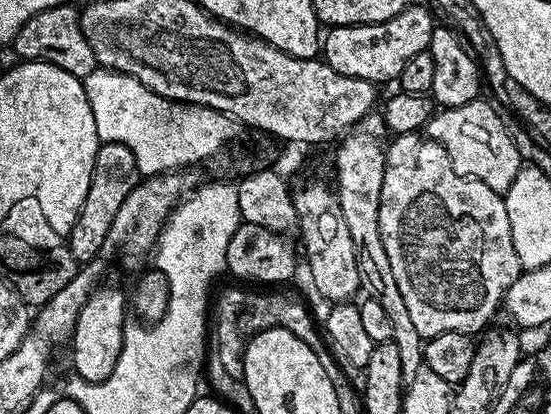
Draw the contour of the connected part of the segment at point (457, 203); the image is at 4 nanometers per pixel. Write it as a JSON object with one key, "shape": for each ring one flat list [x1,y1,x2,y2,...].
{"shape":[[421,132,397,134,391,140,386,152,384,187,380,187,380,239,384,239,384,252,388,255,389,265,392,266,392,276,396,279,396,287,400,287,400,295,404,295,408,316,411,317,412,324,416,326,416,331,420,331,420,335,424,339,444,335,444,331,460,331,474,335,485,330,493,322,490,320,493,319,494,312,497,309,499,312,508,287,512,287,512,283,516,283,516,279,524,271,512,243,511,224,508,223,508,212,503,194,492,191,492,187,471,177,459,177,457,171,452,167,452,159,448,159,448,151,444,151,444,147,440,147,440,143,430,140]]}

